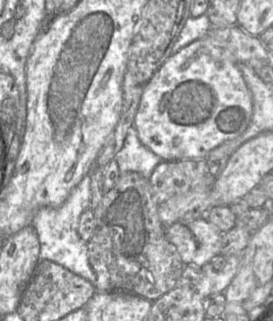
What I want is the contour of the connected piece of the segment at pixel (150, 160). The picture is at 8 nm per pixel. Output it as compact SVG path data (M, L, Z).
M132 127L128 131L123 147L116 155L115 161L120 174L136 172L149 179L162 159L141 143L136 129Z

